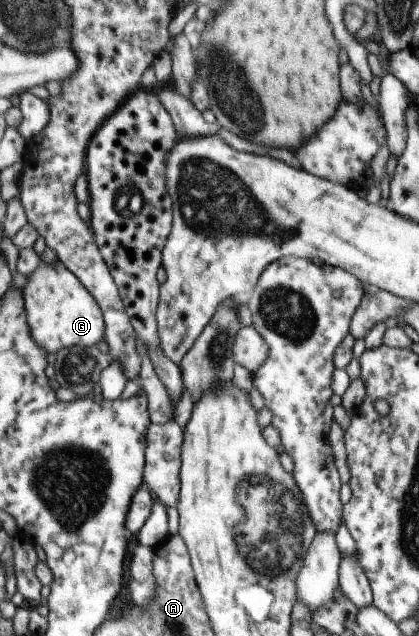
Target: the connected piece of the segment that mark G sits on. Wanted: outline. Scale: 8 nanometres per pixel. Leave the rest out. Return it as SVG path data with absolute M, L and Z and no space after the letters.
M41 263L40 267L27 277L23 294L32 337L48 353L56 355L62 349L75 347L90 349L97 347L99 341L106 342L107 322L103 307L80 278L64 263Z

